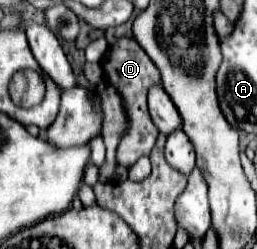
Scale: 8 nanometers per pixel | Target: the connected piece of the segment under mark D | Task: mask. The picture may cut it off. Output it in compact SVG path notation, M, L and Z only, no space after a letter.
M120 39L116 41L106 57L102 59L102 69L106 73L106 79L122 93L122 99L124 105L126 105L126 113L128 113L128 119L130 119L130 129L128 133L122 137L124 141L118 145L118 151L116 151L116 161L118 165L130 169L140 157L148 157L150 151L154 149L156 145L156 137L158 137L158 127L154 125L150 113L148 113L148 105L146 105L146 93L148 93L148 87L154 85L154 81L158 83L160 81L160 73L156 69L156 65L152 63L152 59L142 51L142 47L134 41L134 39Z

